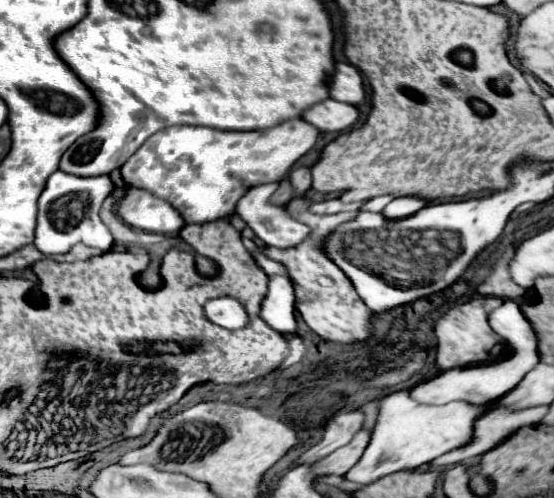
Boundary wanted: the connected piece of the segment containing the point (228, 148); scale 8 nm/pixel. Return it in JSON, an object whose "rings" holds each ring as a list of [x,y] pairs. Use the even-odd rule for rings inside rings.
{"rings":[[[296,118],[294,122],[284,122],[282,126],[270,130],[252,130],[252,132],[226,132],[216,128],[200,126],[170,126],[152,134],[130,160],[122,166],[122,178],[130,186],[150,190],[154,196],[170,202],[184,218],[184,224],[208,224],[220,218],[232,218],[236,214],[236,204],[252,188],[282,182],[294,162],[302,158],[318,138],[318,130],[306,120]]]}

